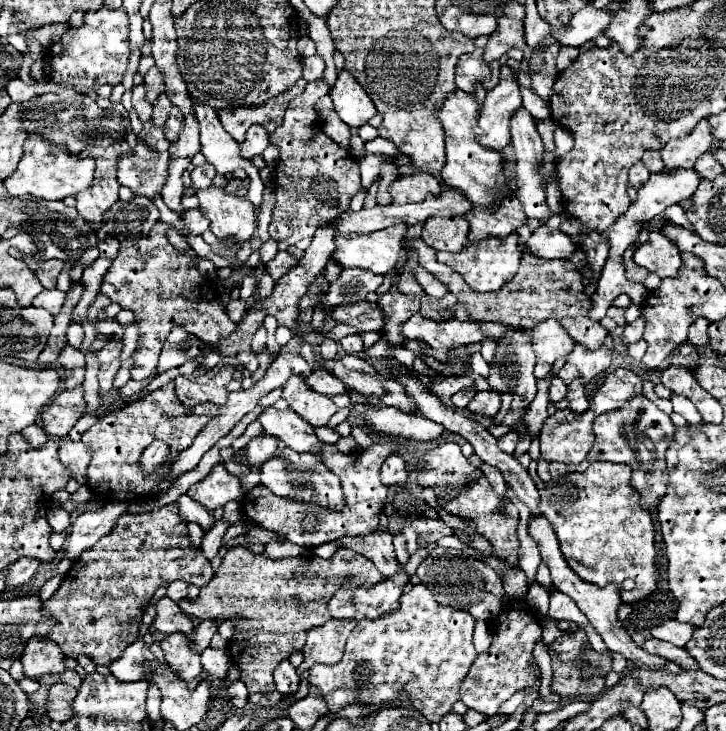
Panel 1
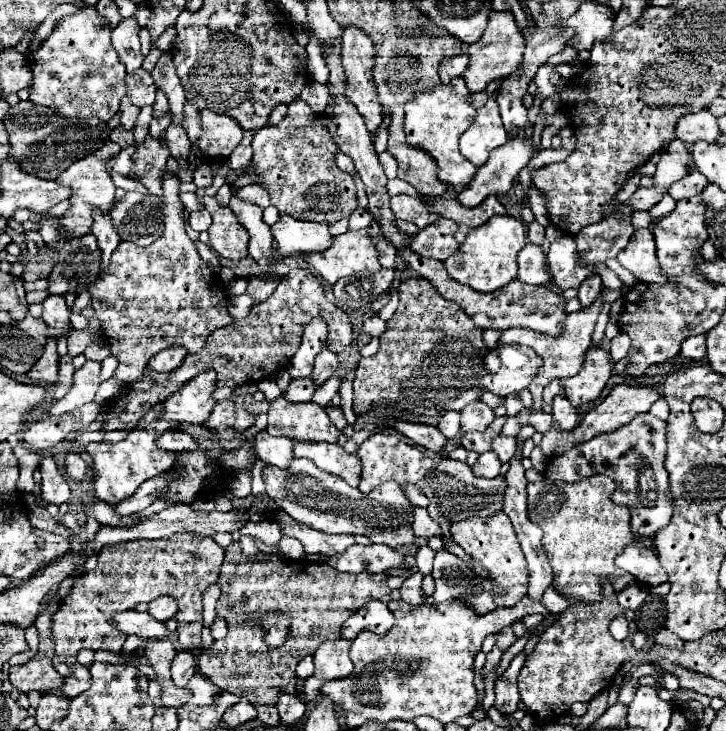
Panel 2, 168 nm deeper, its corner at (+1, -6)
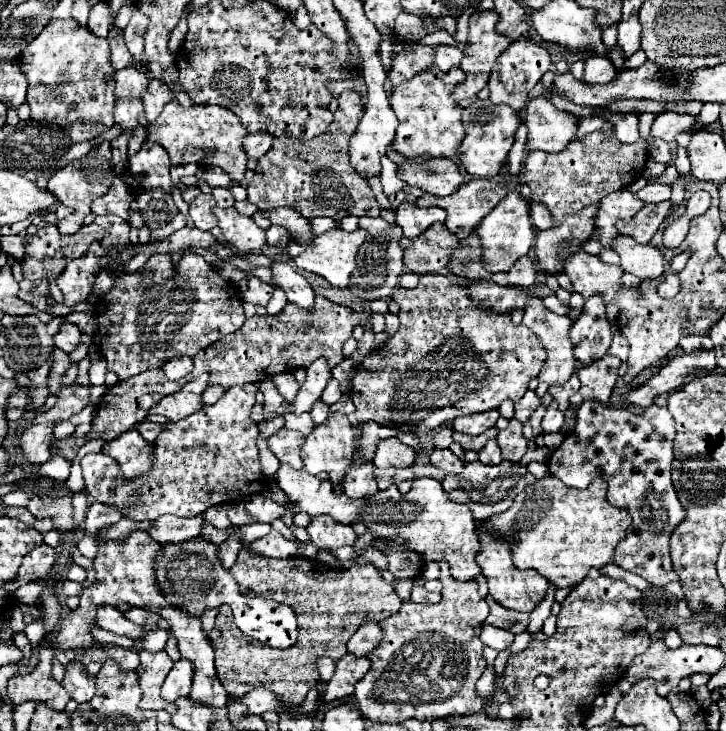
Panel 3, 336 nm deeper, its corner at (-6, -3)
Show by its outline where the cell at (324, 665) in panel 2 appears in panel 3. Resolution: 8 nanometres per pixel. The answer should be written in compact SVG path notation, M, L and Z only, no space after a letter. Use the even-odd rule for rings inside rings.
M342 656L336 664L336 672L330 682L324 684L324 700L334 702L342 700L346 696L354 694L354 684L364 678L364 674L370 670L368 658L356 658L356 656Z

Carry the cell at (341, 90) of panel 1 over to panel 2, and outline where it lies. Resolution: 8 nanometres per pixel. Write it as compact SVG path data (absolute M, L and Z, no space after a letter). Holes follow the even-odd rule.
M345 27L343 29L341 61L343 61L343 69L345 69L345 97L357 107L357 111L365 119L365 125L367 125L369 133L375 133L375 129L381 125L383 117L381 117L381 105L379 105L379 99L377 99L377 91L375 91L375 85L373 85L373 75L371 75L373 43L359 27Z

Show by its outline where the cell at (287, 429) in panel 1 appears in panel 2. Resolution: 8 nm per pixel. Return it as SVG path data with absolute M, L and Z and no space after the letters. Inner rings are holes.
M293 439L293 453L295 457L311 459L319 469L333 473L341 479L345 479L349 485L357 487L361 463L357 463L357 455L349 455L343 451L343 447L335 443L311 443L311 441L299 441Z

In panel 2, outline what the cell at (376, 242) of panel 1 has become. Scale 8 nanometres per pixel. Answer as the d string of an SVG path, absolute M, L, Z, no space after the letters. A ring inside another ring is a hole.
M369 229L347 231L335 237L333 245L325 251L305 255L309 267L321 275L327 283L337 283L341 277L361 273L361 271L379 271L379 251L373 243Z

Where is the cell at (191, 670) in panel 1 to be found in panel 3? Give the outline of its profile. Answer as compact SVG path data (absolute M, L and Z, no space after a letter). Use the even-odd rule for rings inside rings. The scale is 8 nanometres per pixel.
M160 650L156 654L140 652L140 666L136 668L138 684L142 688L140 708L176 712L174 704L168 704L164 700L160 700L160 688L162 688L162 684L164 684L172 666L174 666L174 662L170 660L170 656L164 650Z

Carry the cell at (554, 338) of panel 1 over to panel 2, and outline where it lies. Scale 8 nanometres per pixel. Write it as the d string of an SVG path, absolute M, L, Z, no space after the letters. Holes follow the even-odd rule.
M421 277L405 279L399 285L399 307L387 321L387 331L379 337L379 351L369 359L361 359L355 371L355 413L387 409L433 417L445 411L461 411L487 389L501 397L527 389L541 367L541 357L533 349L515 343L487 351L481 333L479 327L471 327L471 319L461 307L437 295L429 281ZM451 327L459 331L455 333L459 337L457 345L449 339L453 337Z

